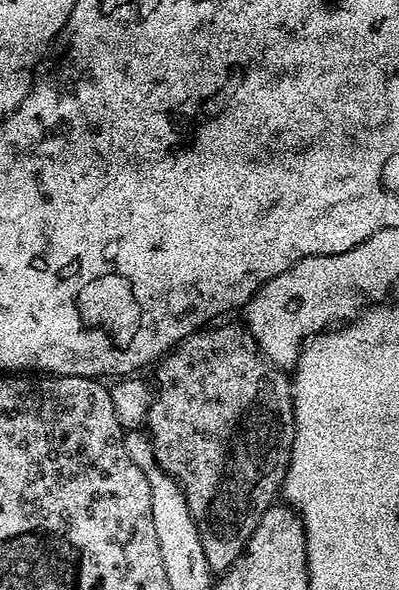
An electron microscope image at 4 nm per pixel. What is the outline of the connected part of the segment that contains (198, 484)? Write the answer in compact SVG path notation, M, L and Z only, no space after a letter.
M227 322L224 326L215 326L219 324L211 324L202 330L197 330L189 335L184 342L179 343L171 353L171 362L175 366L175 362L183 360L183 386L175 392L167 392L167 362L169 362L169 352L159 359L155 370L155 386L153 382L153 397L150 399L147 407L147 421L145 423L146 433L149 435L149 441L155 458L159 462L159 467L168 474L169 477L176 482L183 490L185 496L185 504L189 516L193 520L193 524L199 533L201 540L201 548L203 555L207 561L207 569L212 572L222 572L228 570L230 566L237 560L237 556L243 554L243 549L247 546L249 536L253 536L253 528L257 528L257 524L261 520L261 516L273 503L280 497L283 481L287 475L287 465L291 459L291 445L293 444L293 436L295 435L295 409L291 404L291 378L288 377L280 367L272 366L266 358L259 352L258 346L255 345L255 339L251 337L250 330L246 325L235 322Z

